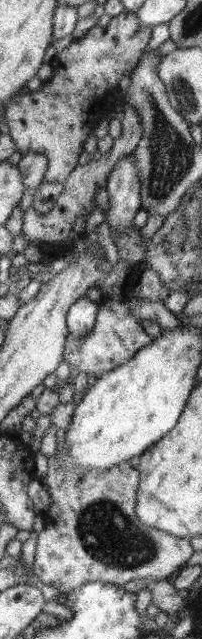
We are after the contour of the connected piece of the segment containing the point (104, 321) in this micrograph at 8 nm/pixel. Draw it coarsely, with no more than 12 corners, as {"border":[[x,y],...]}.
{"border":[[106,299],[87,335],[68,334],[62,359],[96,375],[154,340],[140,324],[180,328],[161,302]]}

